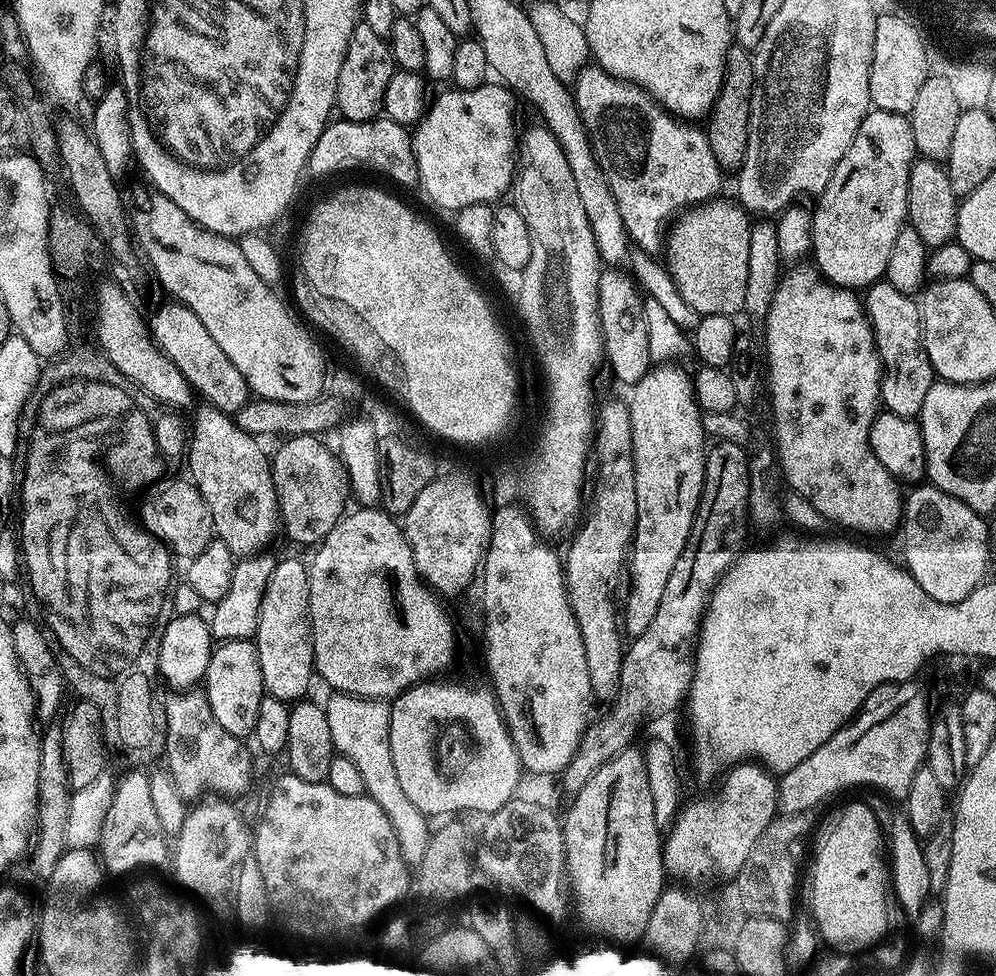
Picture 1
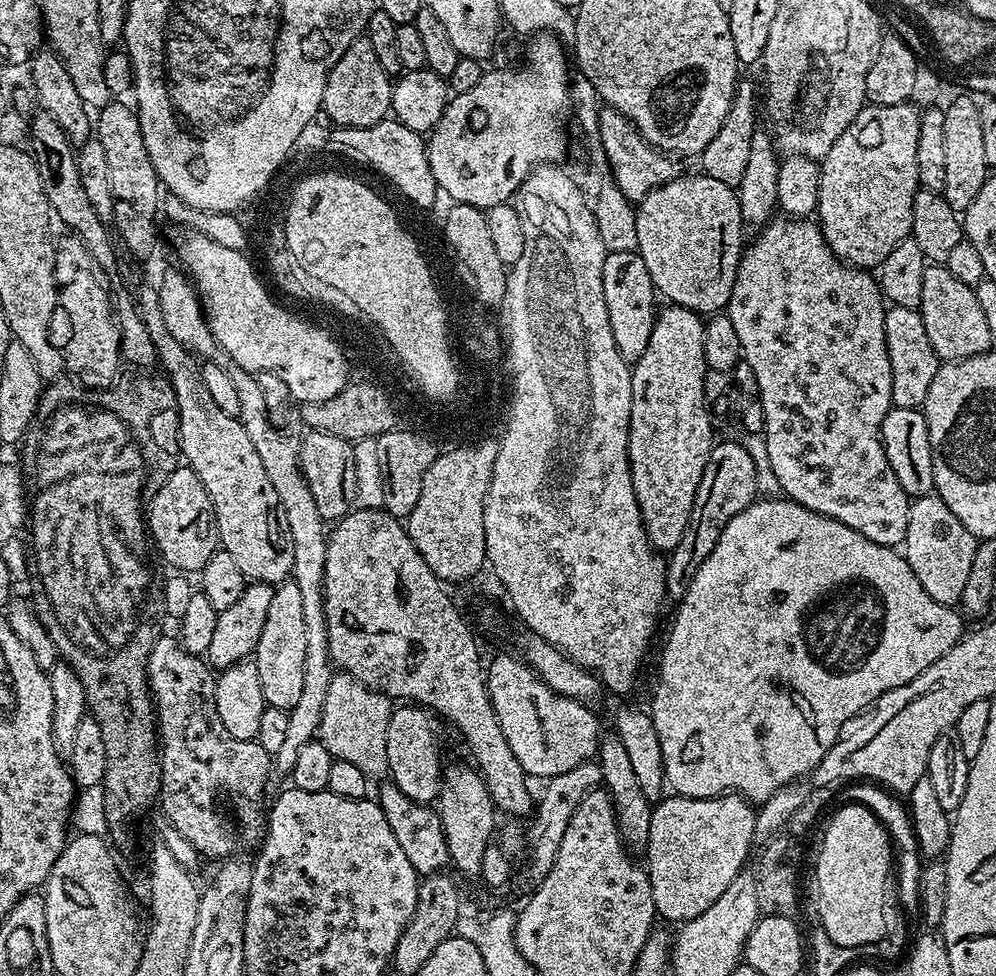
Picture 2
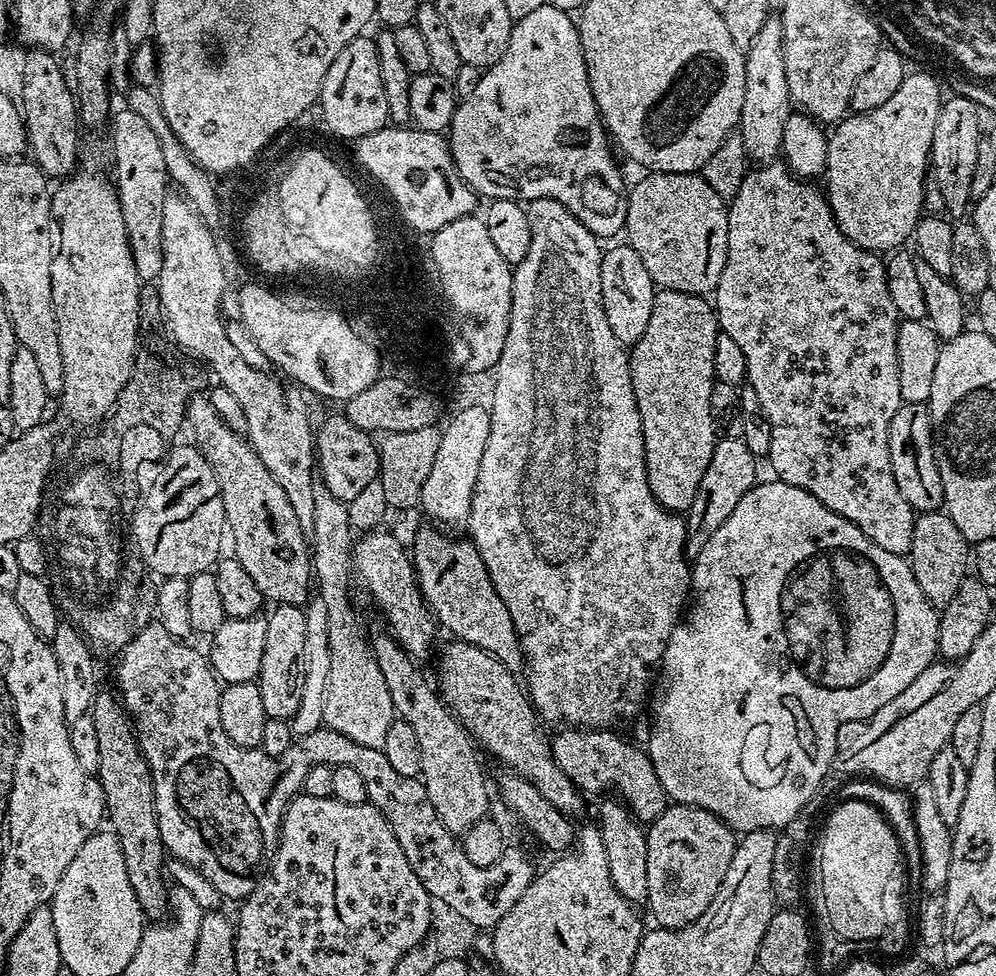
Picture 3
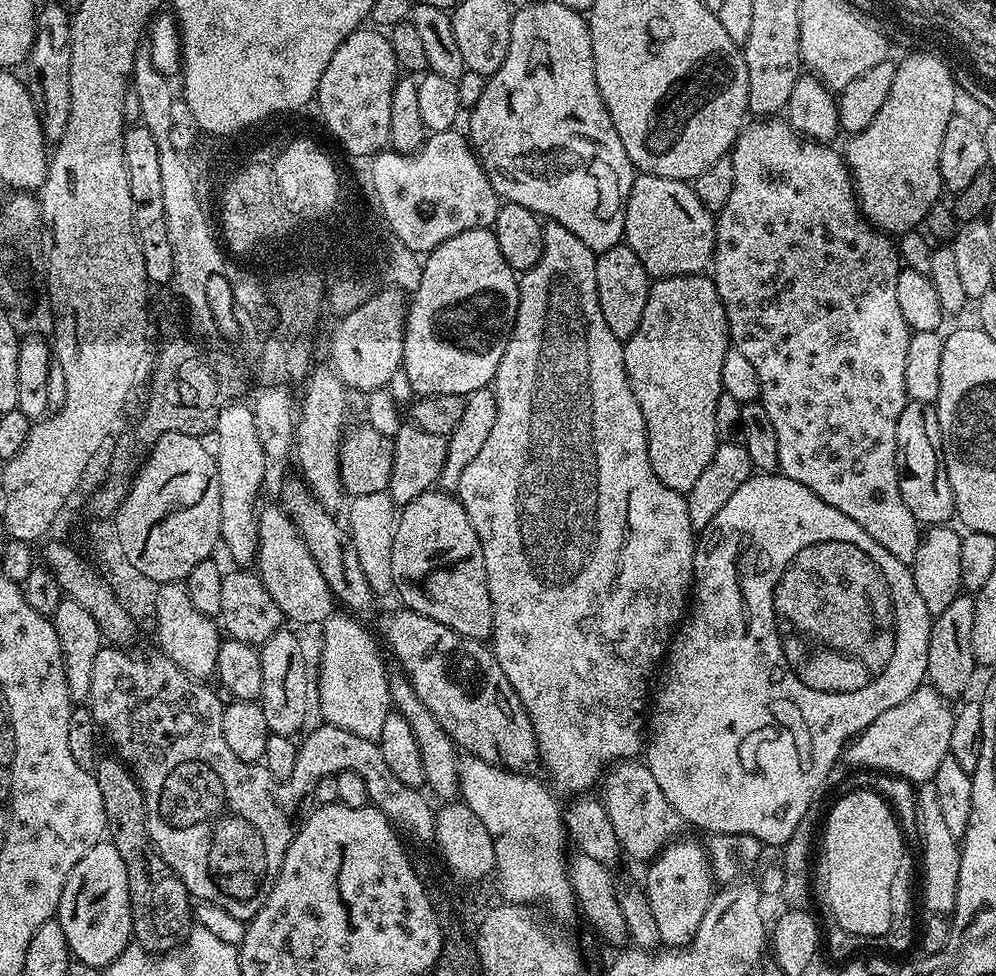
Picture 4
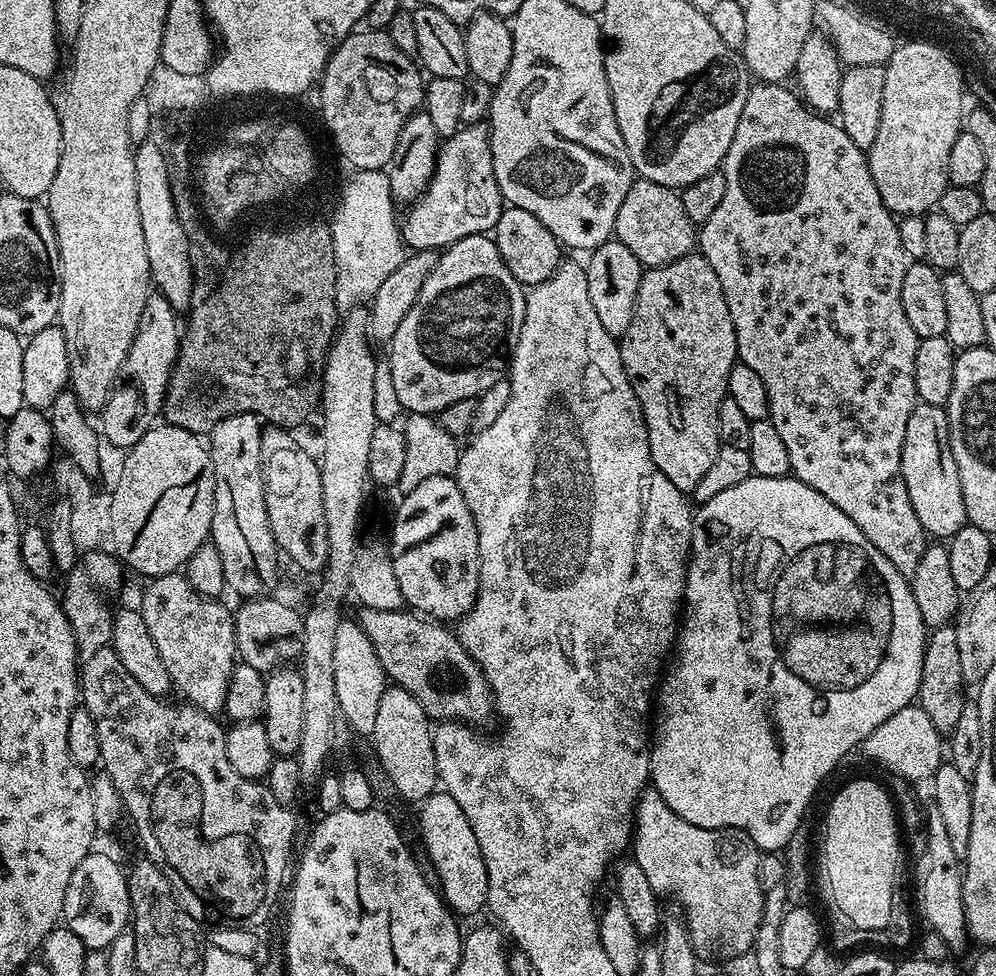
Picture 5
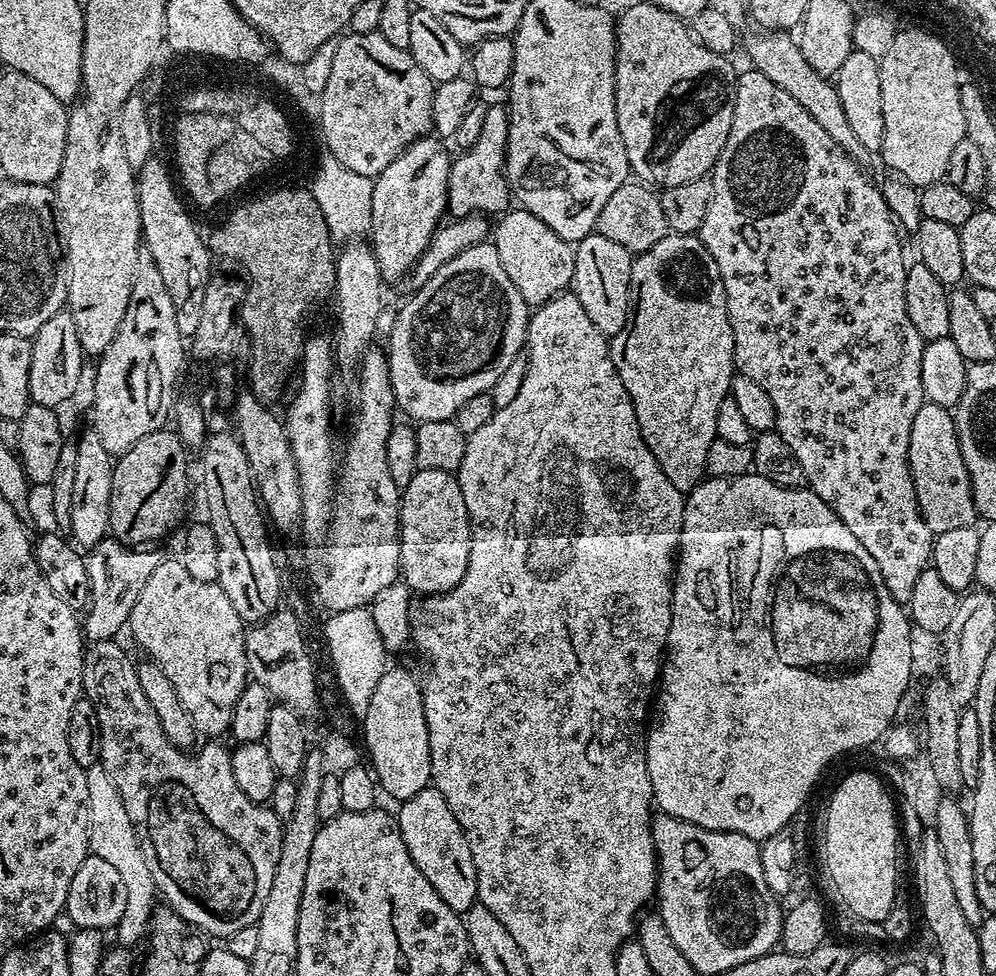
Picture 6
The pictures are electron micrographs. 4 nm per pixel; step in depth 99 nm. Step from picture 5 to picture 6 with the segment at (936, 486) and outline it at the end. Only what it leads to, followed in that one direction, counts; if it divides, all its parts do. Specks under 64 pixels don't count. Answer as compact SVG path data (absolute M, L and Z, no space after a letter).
M925 402L914 417L914 426L910 426L910 450L908 465L918 498L920 516L934 534L946 530L959 530L962 526L973 527L977 523L978 513L970 474L962 458L956 433L956 417L949 409Z

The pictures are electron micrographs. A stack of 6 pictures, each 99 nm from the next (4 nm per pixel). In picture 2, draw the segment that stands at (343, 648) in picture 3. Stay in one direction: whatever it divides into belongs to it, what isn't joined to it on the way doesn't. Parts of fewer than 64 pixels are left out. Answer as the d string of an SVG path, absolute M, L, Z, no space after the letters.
M337 671L330 682L330 690L326 690L326 706L322 706L318 738L326 750L330 750L333 760L354 762L354 766L370 778L383 777L388 770L386 730L393 711L394 704L389 697L359 684L348 673Z

